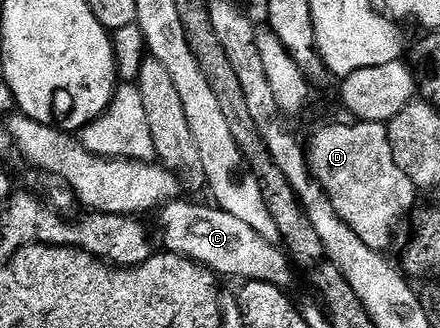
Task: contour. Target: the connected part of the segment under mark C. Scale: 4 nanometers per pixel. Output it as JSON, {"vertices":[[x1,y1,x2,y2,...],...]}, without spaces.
{"vertices":[[178,199,169,205,162,205,159,210,164,252,177,253,180,257,196,261,222,278,241,277,242,282,266,281,272,285,289,287,295,269,290,254,280,244,268,241,254,228,223,209,209,203,192,205,185,200]]}

